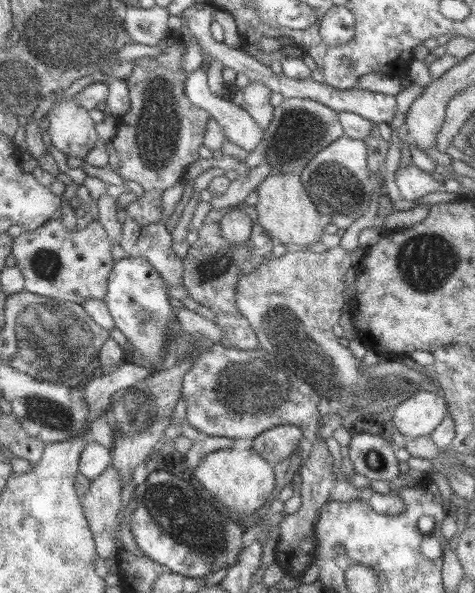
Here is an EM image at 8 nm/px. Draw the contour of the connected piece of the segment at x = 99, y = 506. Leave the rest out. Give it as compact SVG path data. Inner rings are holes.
M110 465L90 481L91 483L86 492L80 497L81 510L85 515L85 520L87 521L87 525L89 525L91 535L93 535L96 556L105 561L111 554L116 554L115 526L117 526L117 512L123 508L119 496L122 488L121 483L123 482L121 482L119 474Z

